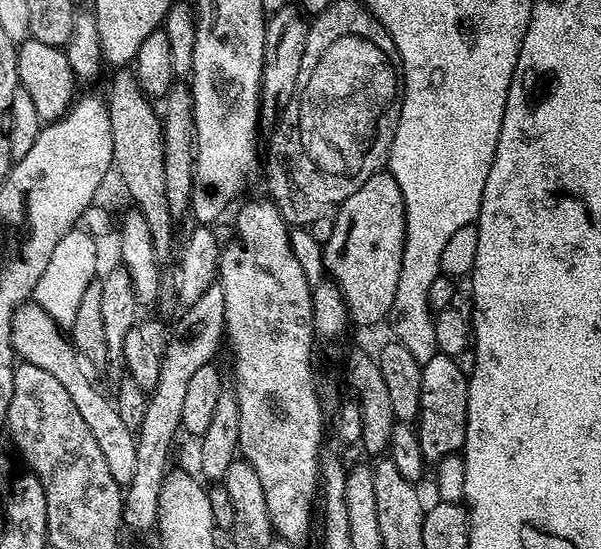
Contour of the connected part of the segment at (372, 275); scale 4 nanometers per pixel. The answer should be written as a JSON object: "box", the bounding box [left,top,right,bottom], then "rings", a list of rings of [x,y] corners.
{"box":[323,172,405,326],"rings":[[[388,172],[373,174],[358,188],[351,192],[347,200],[336,207],[333,220],[331,240],[323,244],[325,250],[325,266],[329,269],[328,277],[336,282],[339,292],[343,292],[343,300],[347,304],[350,323],[356,326],[377,326],[389,318],[391,308],[395,304],[395,288],[399,288],[399,272],[403,264],[403,248],[405,247],[405,205],[403,192],[399,192],[399,184],[395,176]]]}

